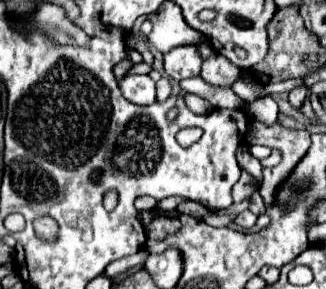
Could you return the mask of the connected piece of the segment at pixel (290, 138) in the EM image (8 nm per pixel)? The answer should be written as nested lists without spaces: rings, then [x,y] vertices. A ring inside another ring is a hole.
[[[252,120],[244,140],[248,144],[264,142],[264,146],[282,152],[282,160],[278,166],[264,168],[264,184],[260,188],[260,194],[268,208],[268,202],[272,202],[272,190],[276,190],[276,182],[280,182],[280,178],[284,178],[284,174],[288,174],[288,170],[292,170],[292,166],[296,166],[296,162],[300,162],[300,158],[308,152],[310,132],[284,128],[278,122],[268,126],[268,124]]]

